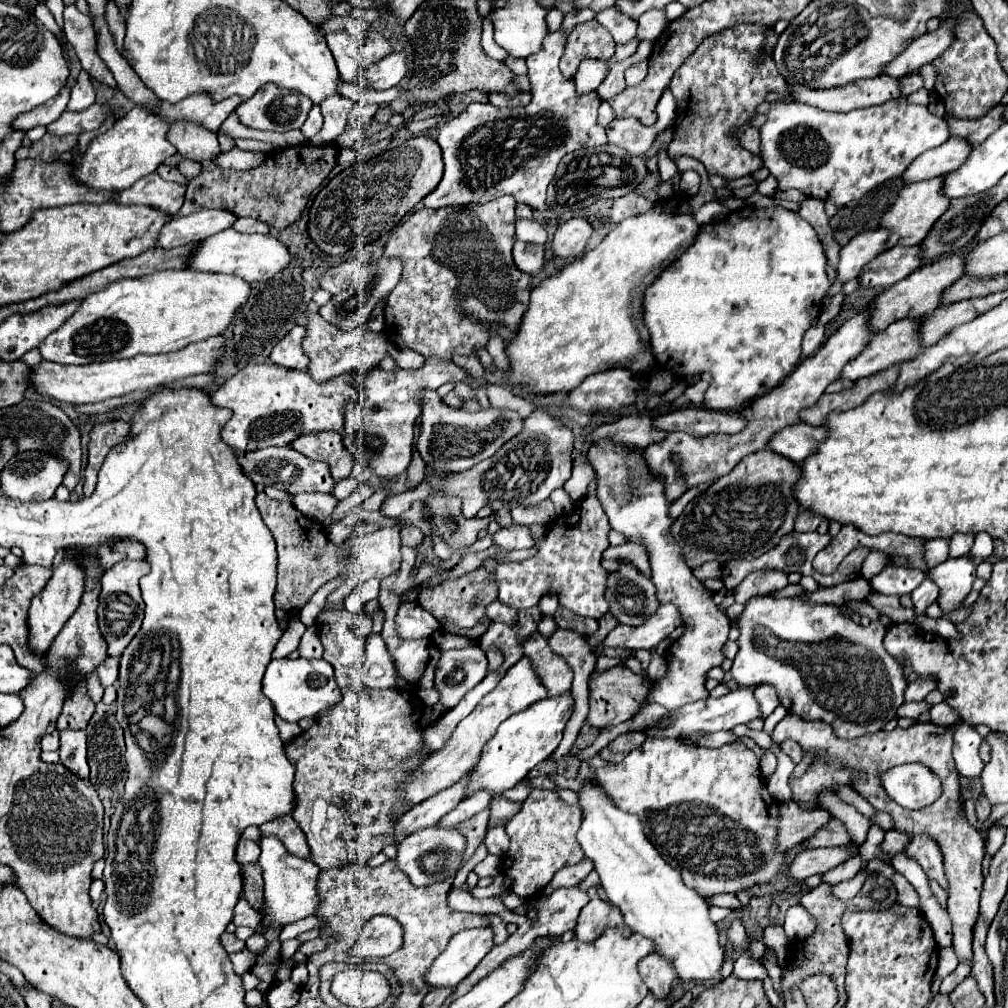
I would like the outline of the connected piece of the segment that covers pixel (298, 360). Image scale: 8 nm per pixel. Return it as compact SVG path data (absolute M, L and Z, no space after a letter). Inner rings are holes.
M296 325L280 343L274 345L274 349L270 353L270 361L274 365L286 367L286 369L306 369L308 357L302 351L304 333L306 333L306 329Z

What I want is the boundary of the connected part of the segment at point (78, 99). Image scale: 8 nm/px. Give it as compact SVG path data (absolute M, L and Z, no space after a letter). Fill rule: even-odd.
M82 70L76 84L71 90L68 109L80 111L80 109L86 109L95 102L96 91L89 78L89 74L85 70Z

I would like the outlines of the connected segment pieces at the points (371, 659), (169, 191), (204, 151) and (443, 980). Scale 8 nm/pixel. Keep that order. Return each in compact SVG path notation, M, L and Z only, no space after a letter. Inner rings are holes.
M370 635L366 639L366 663L360 671L360 681L370 689L390 689L396 687L396 669L386 643L380 635Z
M150 173L138 179L130 189L114 195L112 201L118 201L122 205L148 205L174 217L184 203L184 191L184 185L164 181L158 173Z
M174 121L166 135L184 159L202 163L214 161L222 151L214 131L206 131L202 125L190 121Z
M490 927L466 929L456 933L448 947L434 959L424 975L428 987L456 987L464 977L468 977L474 967L484 959L484 955L494 945L494 933Z

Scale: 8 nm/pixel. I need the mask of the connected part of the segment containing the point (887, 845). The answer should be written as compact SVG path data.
M888 831L886 837L884 837L884 843L882 843L882 849L884 849L884 853L888 853L888 855L894 857L896 853L900 853L900 851L906 849L908 841L910 841L910 835L900 833L900 831Z

